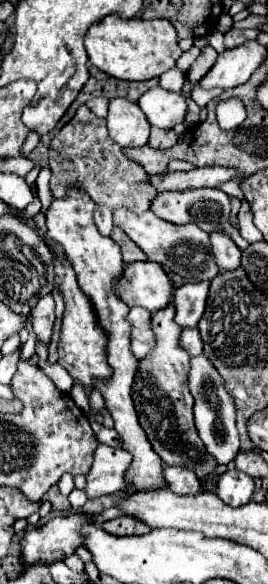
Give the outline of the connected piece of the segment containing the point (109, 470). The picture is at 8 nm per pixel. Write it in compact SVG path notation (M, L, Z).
M100 442L94 454L92 470L86 474L88 476L88 486L86 486L88 498L114 494L126 488L124 474L130 462L132 462L132 456L126 450L112 448Z

